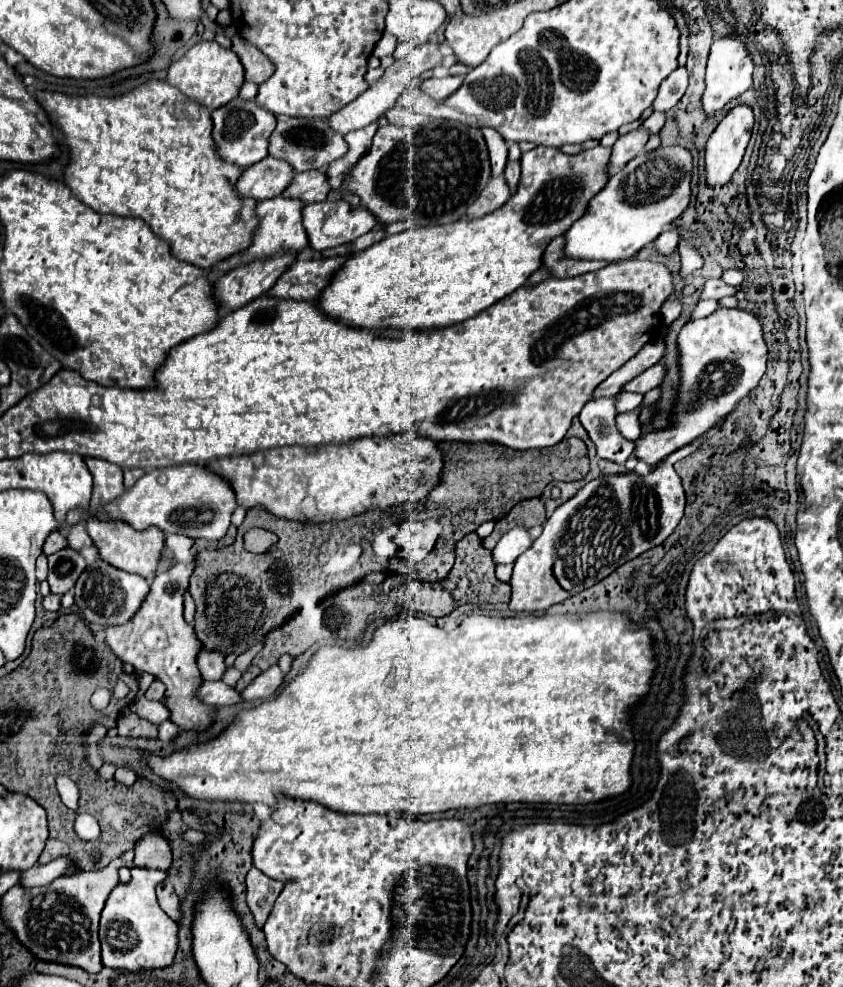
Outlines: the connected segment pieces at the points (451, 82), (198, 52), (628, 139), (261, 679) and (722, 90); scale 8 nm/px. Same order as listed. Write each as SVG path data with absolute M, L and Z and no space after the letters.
M458 75L458 77L442 77L442 79L430 77L430 79L424 79L420 83L420 91L426 93L426 95L430 95L436 101L442 101L444 97L452 95L460 87L462 81L464 81L462 75Z
M200 41L186 55L168 67L166 81L180 89L186 97L202 103L208 111L224 107L228 101L238 97L244 83L244 67L232 49L220 47L216 41Z
M636 129L630 131L622 137L618 137L618 141L612 147L612 157L610 157L610 171L618 171L620 167L624 167L630 159L634 159L646 145L648 141L648 133L644 129Z
M272 665L270 669L262 671L254 681L250 681L250 685L240 693L240 697L244 701L262 701L268 699L276 693L276 689L282 683L282 671L278 665Z
M736 39L714 41L710 55L708 55L706 91L704 91L704 97L702 97L702 109L708 115L714 115L720 109L724 109L732 99L736 99L738 95L748 91L752 87L752 69L754 69L754 63L752 63L752 57L746 53L744 43L740 43Z

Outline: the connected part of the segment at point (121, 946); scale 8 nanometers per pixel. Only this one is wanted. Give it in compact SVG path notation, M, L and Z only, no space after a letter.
M134 867L132 879L112 889L100 915L100 943L102 963L106 967L122 967L130 971L154 969L172 965L178 949L178 925L160 909L156 899L156 885L166 879L164 871L150 871Z

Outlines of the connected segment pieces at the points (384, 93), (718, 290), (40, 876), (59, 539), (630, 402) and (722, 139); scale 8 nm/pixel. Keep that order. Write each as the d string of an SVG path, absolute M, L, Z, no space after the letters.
M426 43L426 45L420 45L420 47L412 49L412 53L410 53L406 59L402 59L402 61L396 59L394 65L390 65L390 67L384 71L384 75L380 77L380 81L378 81L376 85L368 87L358 99L354 99L352 103L348 103L344 109L332 113L332 115L328 117L328 125L332 127L332 131L336 131L336 133L340 133L340 135L346 135L346 133L350 133L350 131L362 129L362 127L366 127L366 125L378 121L380 117L386 115L388 109L392 109L392 107L396 105L400 93L408 87L408 83L410 83L412 79L420 77L420 73L424 73L424 71L428 71L428 69L434 69L434 67L438 65L440 57L442 57L442 53L440 53L438 45L432 45L432 43Z
M708 279L700 291L700 299L720 299L726 295L734 295L738 287L726 285L722 279Z
M60 857L60 859L56 859L56 861L46 863L46 865L34 865L32 869L24 871L24 875L22 875L22 885L24 885L24 887L48 885L48 883L54 881L56 877L64 875L66 869L72 869L72 865L76 865L76 861L72 861L72 857Z
M52 531L50 537L44 541L44 553L46 555L52 555L52 553L56 553L62 547L66 547L66 541L64 541L64 537L62 537L60 531Z
M618 393L616 395L616 411L624 413L624 411L632 411L640 405L642 395L640 393Z
M746 105L734 107L714 129L706 143L704 167L706 167L706 185L722 187L730 181L732 173L738 169L746 145L752 135L754 113Z

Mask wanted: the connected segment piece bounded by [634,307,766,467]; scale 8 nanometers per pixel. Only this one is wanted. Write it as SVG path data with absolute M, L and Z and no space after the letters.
M716 309L704 319L688 321L678 335L678 395L666 429L640 435L634 455L650 467L658 465L676 449L692 443L724 421L736 405L758 385L766 371L766 345L760 321L742 309Z

